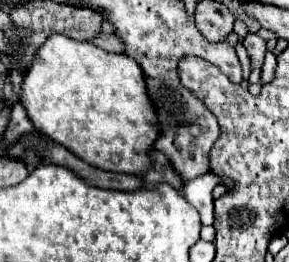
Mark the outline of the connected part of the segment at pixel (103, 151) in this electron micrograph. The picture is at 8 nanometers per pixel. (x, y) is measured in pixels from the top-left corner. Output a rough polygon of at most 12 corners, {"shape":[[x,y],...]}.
{"shape":[[50,35],[22,83],[34,129],[144,175],[160,123],[140,65]]}

